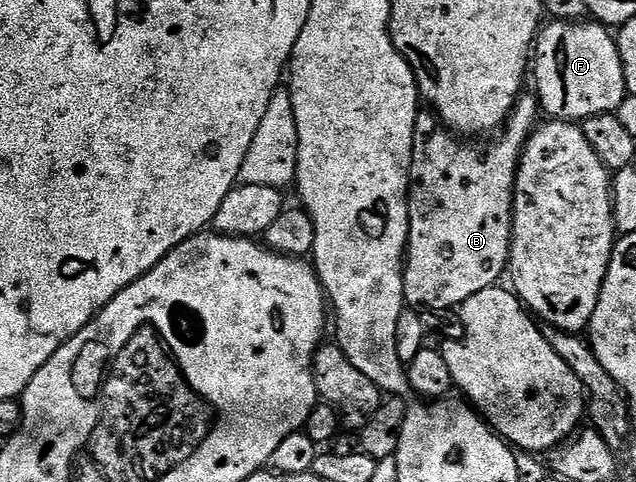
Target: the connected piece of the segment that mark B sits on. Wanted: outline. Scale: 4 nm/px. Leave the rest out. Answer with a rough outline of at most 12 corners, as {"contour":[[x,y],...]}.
{"contour":[[519,96],[481,148],[419,111],[402,274],[415,310],[507,275]]}

